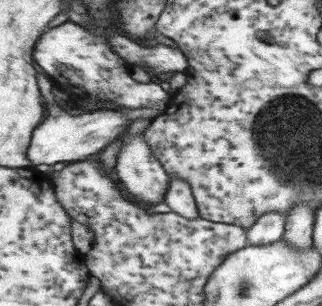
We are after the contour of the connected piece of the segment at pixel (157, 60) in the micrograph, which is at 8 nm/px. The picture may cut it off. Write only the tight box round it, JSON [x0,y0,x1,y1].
[109,33,190,73]

